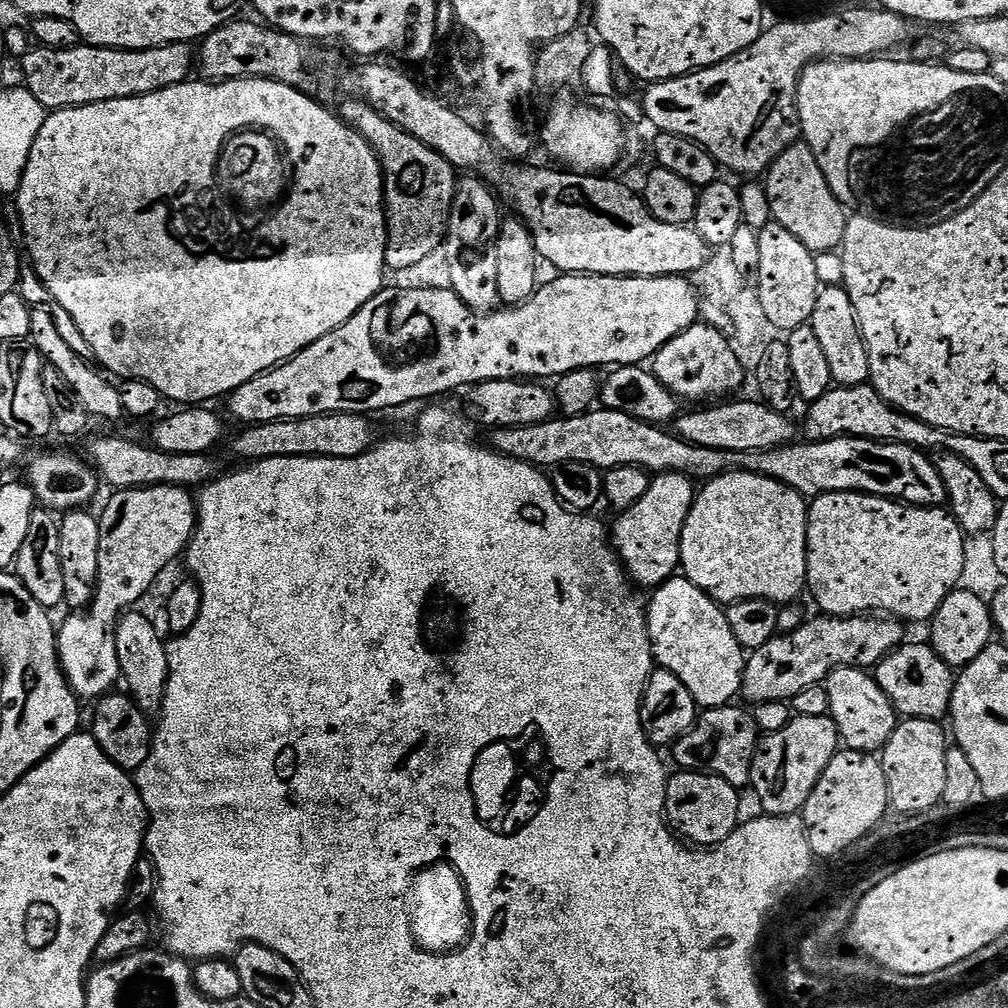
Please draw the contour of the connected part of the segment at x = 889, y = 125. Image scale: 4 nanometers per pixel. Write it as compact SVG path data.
M892 58L818 60L804 70L796 87L799 135L815 154L830 190L845 206L854 200L850 161L861 150L891 141L917 116L925 116L946 102L972 94L968 92L989 92L992 96L1002 92L998 78L987 72L962 74L950 70L944 62L888 59Z

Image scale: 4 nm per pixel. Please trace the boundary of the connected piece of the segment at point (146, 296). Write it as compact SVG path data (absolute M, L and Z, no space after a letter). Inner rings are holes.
M189 78L182 84L159 88L145 96L118 98L77 108L58 108L45 115L24 166L20 186L14 193L16 208L20 211L20 228L24 231L24 244L32 259L31 271L48 287L49 297L55 304L62 306L62 310L74 318L74 326L82 330L82 338L86 338L95 363L105 373L120 376L121 381L146 382L154 386L165 401L177 400L180 406L200 406L219 396L227 397L254 377L293 360L299 352L318 342L318 338L342 327L363 304L370 302L370 298L377 296L385 287L386 225L382 211L383 173L379 161L369 145L333 109L331 112L312 99L316 98L277 80L205 82L200 78ZM245 130L270 134L282 149L287 163L292 163L290 187L282 200L284 205L265 224L256 224L252 229L244 228L230 205L208 204L212 200L211 188L218 184L217 164L224 144Z

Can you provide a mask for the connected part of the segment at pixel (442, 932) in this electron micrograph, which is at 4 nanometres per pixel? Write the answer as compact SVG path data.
M429 864L412 880L409 892L411 928L417 947L424 952L445 955L463 947L471 936L471 908L467 888L451 864Z

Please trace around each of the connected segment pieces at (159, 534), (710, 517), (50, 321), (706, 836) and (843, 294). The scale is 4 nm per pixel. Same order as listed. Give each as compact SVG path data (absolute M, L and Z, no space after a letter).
M150 486L149 488L125 488L116 490L111 493L112 497L108 500L108 505L104 508L104 513L99 513L98 519L100 522L100 537L98 538L98 582L96 583L96 593L92 596L92 603L88 605L86 614L72 614L72 617L65 622L64 625L59 625L56 634L56 653L60 656L60 668L64 671L64 676L68 679L68 684L72 691L76 693L81 701L95 701L101 696L107 696L113 691L112 688L121 679L120 667L118 666L118 654L114 650L114 634L116 633L116 623L120 620L125 612L129 611L148 591L152 588L152 583L167 570L168 564L172 564L176 559L185 555L186 549L192 535L196 533L196 517L198 515L198 504L194 499L193 493L187 488L179 488L178 486Z
M723 472L721 476L714 477L697 491L692 508L688 511L680 543L680 568L683 575L687 576L690 582L694 582L694 586L708 593L721 606L737 604L740 600L770 600L777 606L799 601L800 591L805 591L808 578L808 504L805 497L774 478L766 478L753 472Z
M36 306L31 311L30 343L32 347L40 351L45 364L54 366L54 370L58 370L58 374L62 374L62 378L66 378L66 386L70 386L70 390L74 390L78 402L82 402L89 417L96 419L97 416L100 420L123 421L125 414L119 387L115 383L112 385L113 381L103 371L97 370L88 360L78 358L78 354L74 354L74 350L70 350L70 346L66 346L66 342L62 342L62 337L59 336L58 330L54 326L54 318L50 318L47 307Z
M676 770L664 786L666 823L677 837L692 846L715 846L727 838L741 823L741 793L730 782L709 771Z
M821 287L820 291L816 293L814 314L810 323L818 338L818 343L826 353L833 385L841 388L853 388L859 384L868 384L870 380L868 351L864 345L864 336L860 332L860 324L856 320L854 302L850 302L850 294L844 287Z

